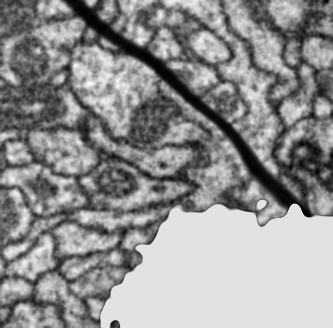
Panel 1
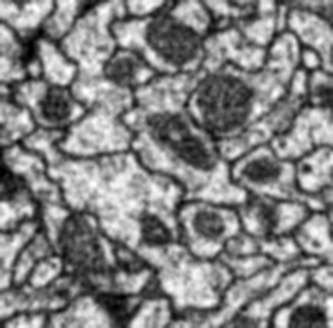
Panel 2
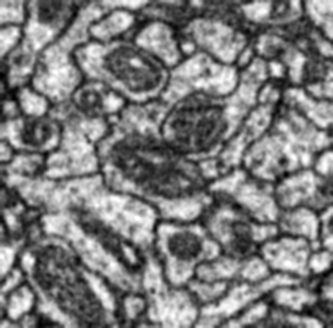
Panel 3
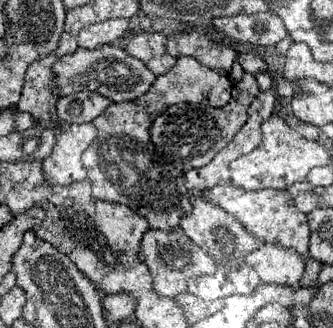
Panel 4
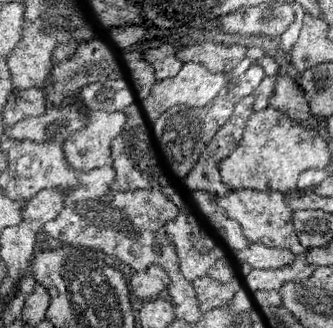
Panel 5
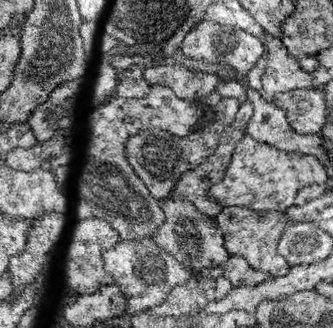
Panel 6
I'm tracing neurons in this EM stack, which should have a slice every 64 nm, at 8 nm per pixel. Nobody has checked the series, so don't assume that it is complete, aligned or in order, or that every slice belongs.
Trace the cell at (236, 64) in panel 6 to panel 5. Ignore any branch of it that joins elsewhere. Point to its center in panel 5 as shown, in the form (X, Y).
(275, 19)

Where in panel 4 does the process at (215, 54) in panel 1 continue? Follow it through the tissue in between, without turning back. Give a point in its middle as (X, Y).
(104, 34)

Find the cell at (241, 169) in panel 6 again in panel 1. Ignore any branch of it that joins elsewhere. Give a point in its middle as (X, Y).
(67, 152)

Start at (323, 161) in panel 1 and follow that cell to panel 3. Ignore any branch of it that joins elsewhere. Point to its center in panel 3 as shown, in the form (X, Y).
(43, 135)

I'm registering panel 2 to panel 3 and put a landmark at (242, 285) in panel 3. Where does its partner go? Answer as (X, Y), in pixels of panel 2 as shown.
(270, 263)

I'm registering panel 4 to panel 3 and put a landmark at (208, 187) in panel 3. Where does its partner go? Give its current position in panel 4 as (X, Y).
(189, 198)

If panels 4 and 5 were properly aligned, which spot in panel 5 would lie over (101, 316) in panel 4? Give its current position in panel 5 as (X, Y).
(129, 295)

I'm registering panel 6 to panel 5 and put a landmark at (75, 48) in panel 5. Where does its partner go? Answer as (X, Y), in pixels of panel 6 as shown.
(65, 84)

